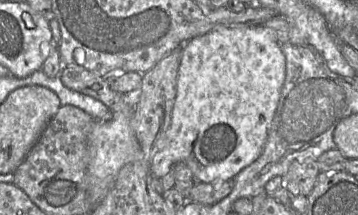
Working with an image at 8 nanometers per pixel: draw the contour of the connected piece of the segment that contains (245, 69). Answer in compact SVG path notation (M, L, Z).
M217 26L211 32L191 39L183 47L184 49L178 70L176 95L171 114L171 123L166 132L162 149L157 152L152 160L150 167L151 174L157 178L162 178L176 163L184 162L188 165L194 177L199 182L215 183L233 179L242 169L256 161L263 152L286 76L286 61L282 51L282 45L276 41L274 33L268 32L263 26L250 28Z

